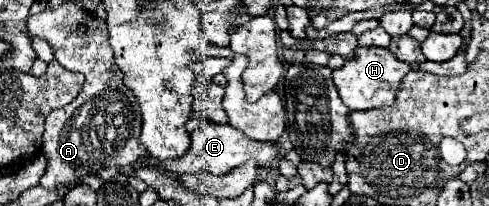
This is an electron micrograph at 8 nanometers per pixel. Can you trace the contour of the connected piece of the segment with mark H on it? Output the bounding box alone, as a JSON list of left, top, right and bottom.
[332,48,412,110]

